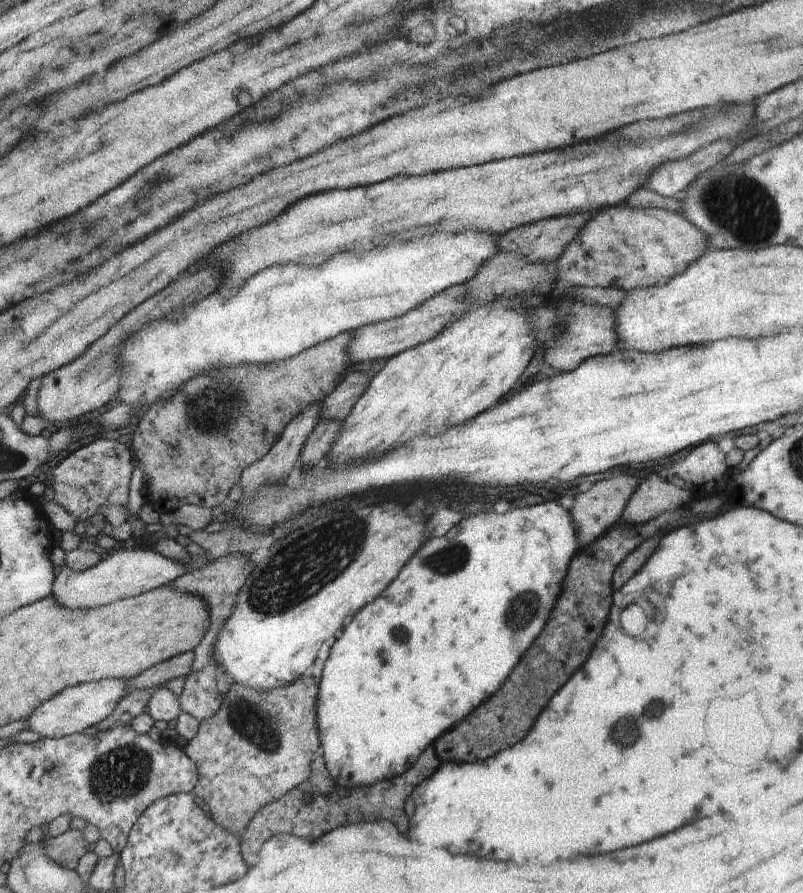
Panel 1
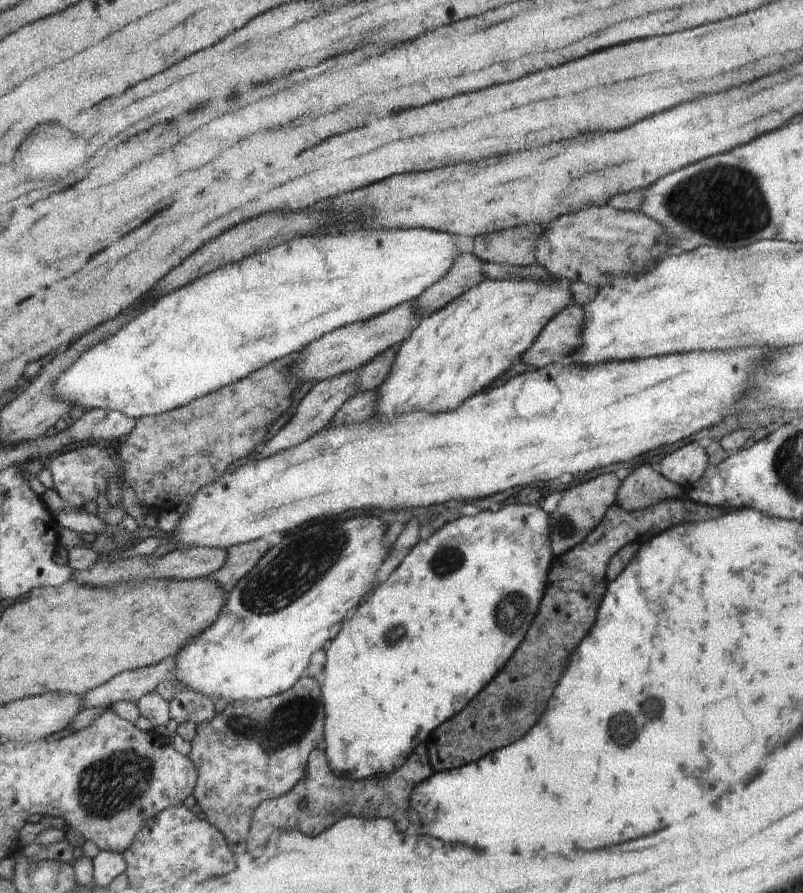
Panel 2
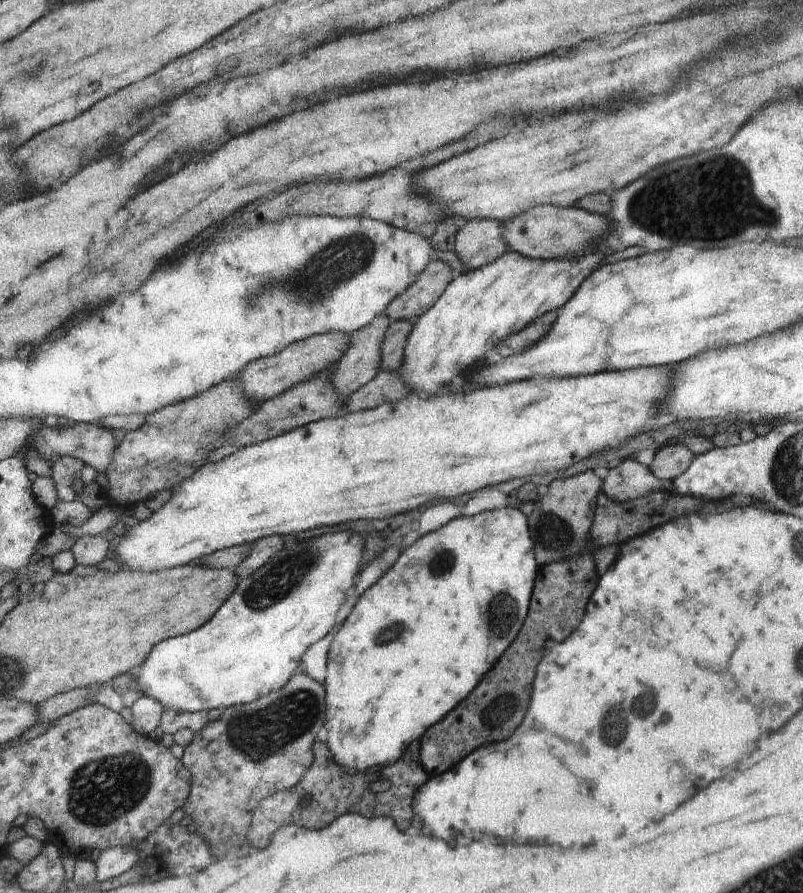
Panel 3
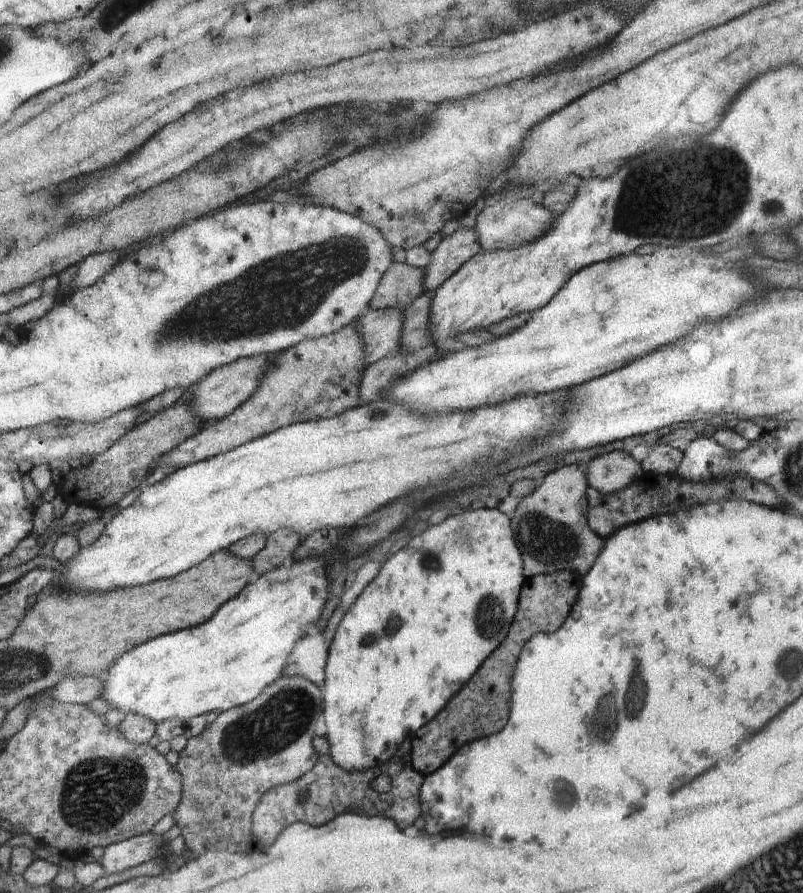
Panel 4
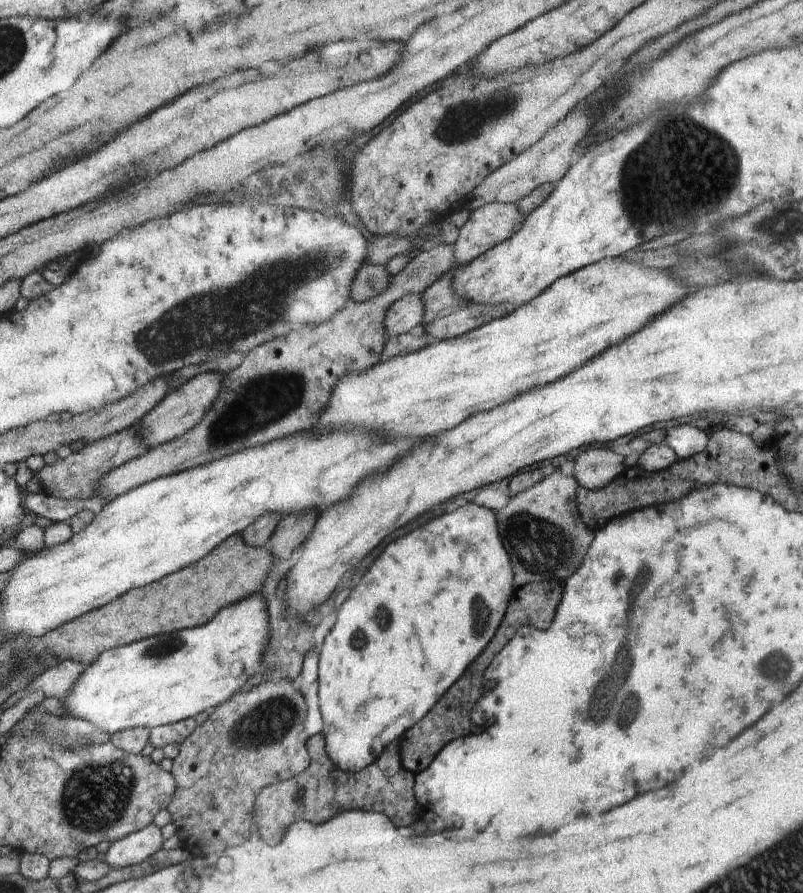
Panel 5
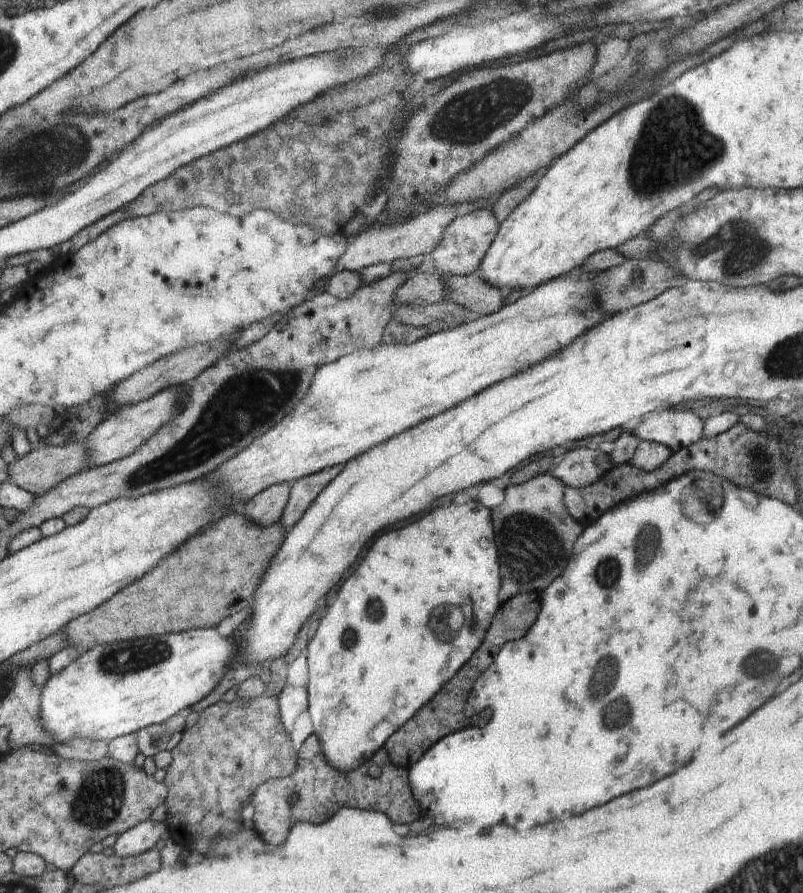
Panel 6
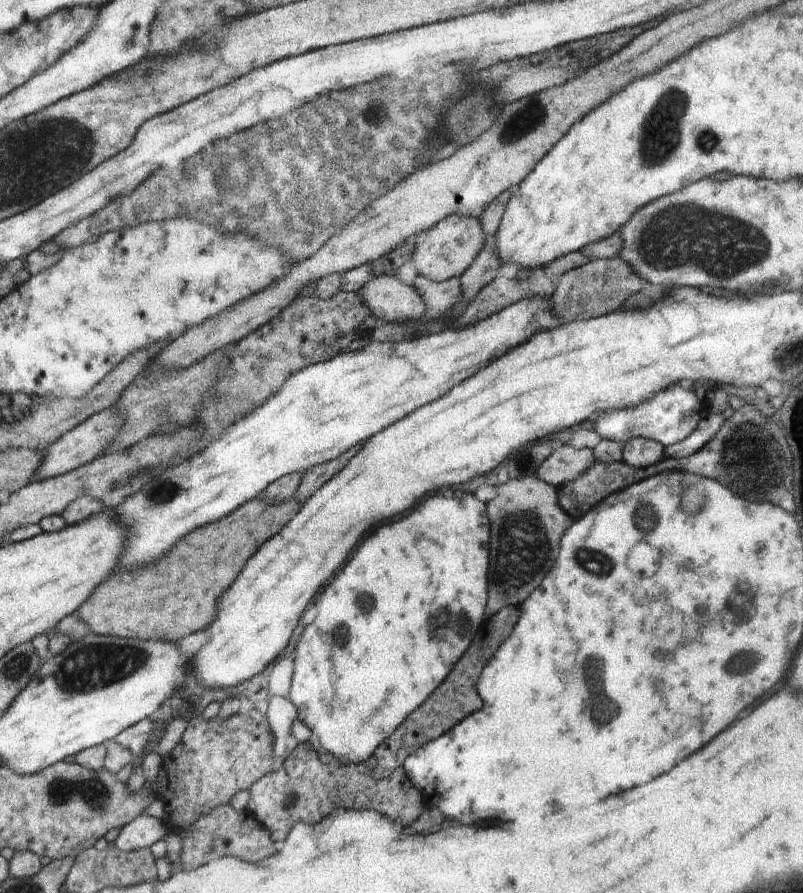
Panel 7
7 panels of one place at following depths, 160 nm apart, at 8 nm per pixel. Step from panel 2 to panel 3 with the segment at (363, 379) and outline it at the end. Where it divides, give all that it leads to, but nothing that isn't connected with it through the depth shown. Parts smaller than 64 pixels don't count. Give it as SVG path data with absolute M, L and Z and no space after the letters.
M404 319L391 321L381 346L380 371L400 371L404 364L405 346L414 322Z

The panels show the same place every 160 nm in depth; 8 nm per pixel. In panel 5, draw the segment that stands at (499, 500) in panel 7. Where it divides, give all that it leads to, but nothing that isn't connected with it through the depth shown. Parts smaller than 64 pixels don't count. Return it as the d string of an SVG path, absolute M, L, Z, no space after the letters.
M556 470L546 478L542 478L531 489L511 495L508 504L498 511L498 518L502 518L502 538L506 538L506 546L510 546L510 562L516 562L513 572L514 586L521 587L550 579L565 580L576 573L585 560L585 554L593 544L596 534L581 518L577 507L578 488L580 484L576 478L563 476Z

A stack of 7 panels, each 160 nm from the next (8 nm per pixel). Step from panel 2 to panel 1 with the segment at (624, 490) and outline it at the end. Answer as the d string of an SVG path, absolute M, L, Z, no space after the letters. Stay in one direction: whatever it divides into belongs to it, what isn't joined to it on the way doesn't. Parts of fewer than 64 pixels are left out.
M651 474L630 497L620 521L626 524L648 522L662 513L688 506L691 495L691 490L681 489L657 474Z

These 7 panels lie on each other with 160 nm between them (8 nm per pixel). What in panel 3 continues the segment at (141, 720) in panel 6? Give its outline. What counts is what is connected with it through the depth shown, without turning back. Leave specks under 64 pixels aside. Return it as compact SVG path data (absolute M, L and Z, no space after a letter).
M340 530L340 532L334 532L334 534L322 534L322 536L314 536L310 540L302 540L302 542L287 541L284 548L270 561L262 565L256 573L240 580L235 592L217 610L216 616L212 620L185 635L178 635L176 638L166 640L166 642L160 642L152 650L152 654L149 654L148 658L146 658L144 664L138 670L132 672L137 676L137 685L141 685L144 695L159 700L162 706L172 707L182 712L209 711L212 708L225 709L234 705L244 705L264 697L265 694L284 688L292 680L295 673L299 671L301 658L304 656L305 650L308 650L310 645L321 640L333 630L332 626L334 626L334 618L338 614L338 608L345 604L344 594L350 590L350 586L354 584L354 578L356 578L356 574L360 570L362 546L364 546L364 540L360 544L360 536L356 532L350 532L350 530Z

